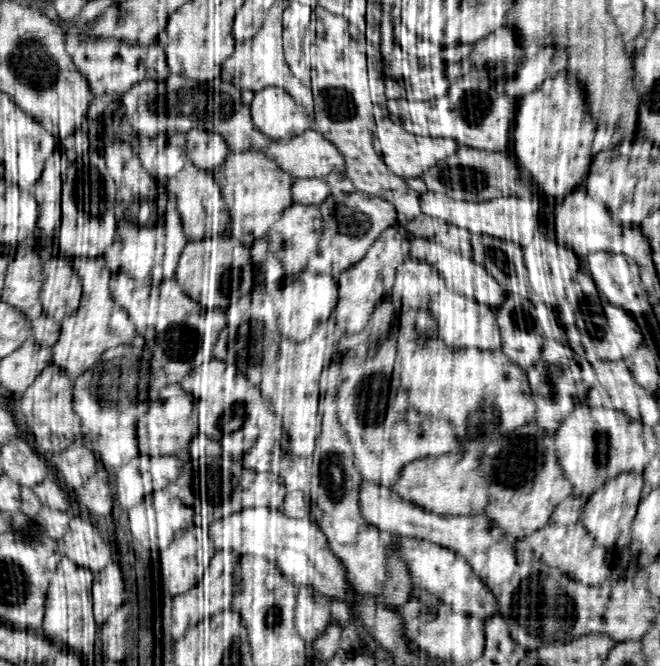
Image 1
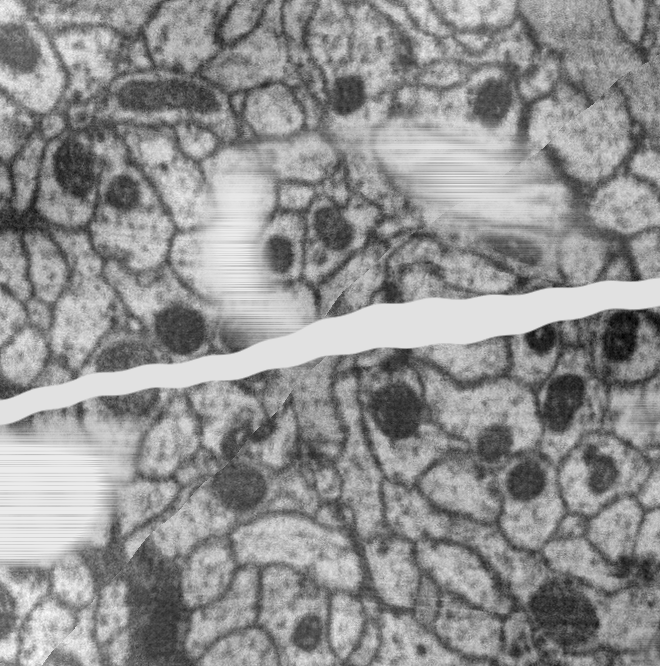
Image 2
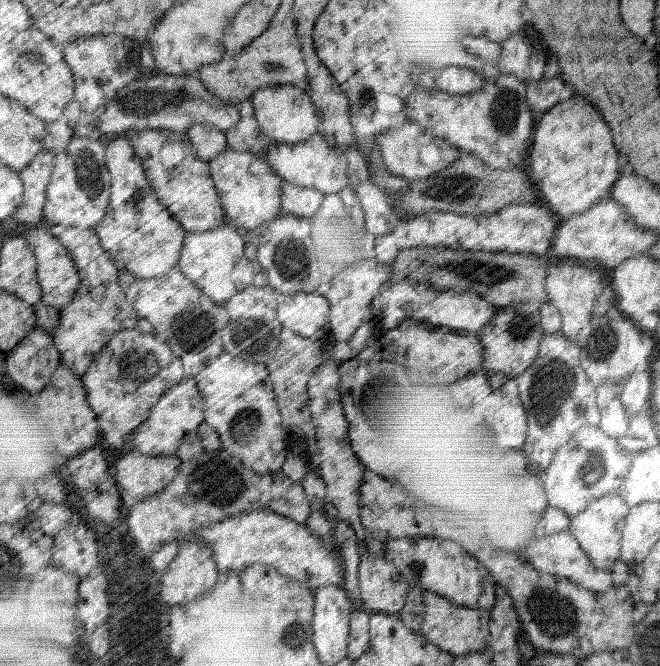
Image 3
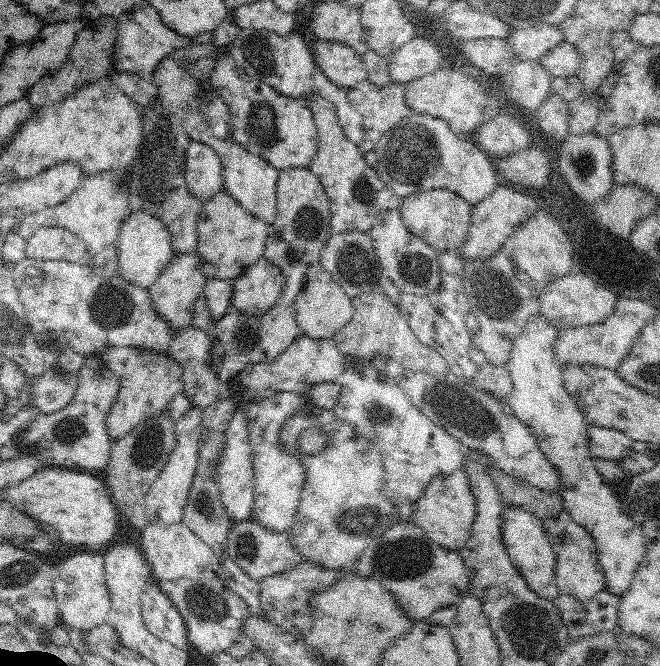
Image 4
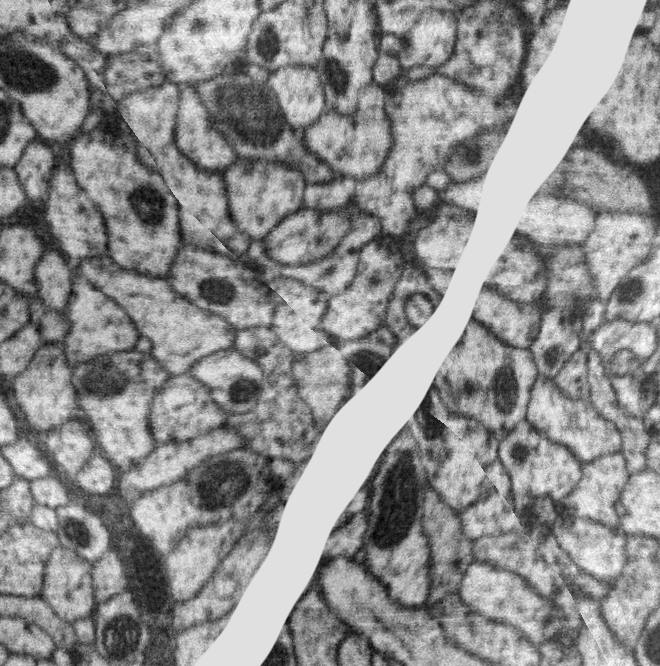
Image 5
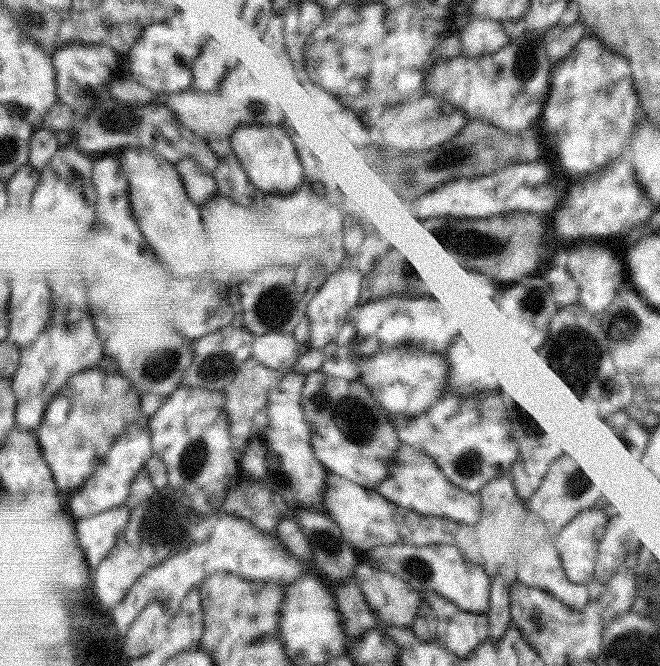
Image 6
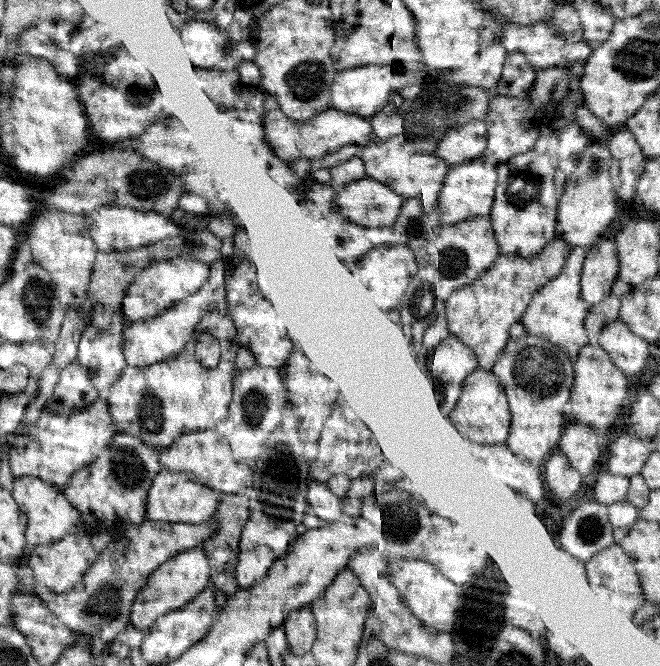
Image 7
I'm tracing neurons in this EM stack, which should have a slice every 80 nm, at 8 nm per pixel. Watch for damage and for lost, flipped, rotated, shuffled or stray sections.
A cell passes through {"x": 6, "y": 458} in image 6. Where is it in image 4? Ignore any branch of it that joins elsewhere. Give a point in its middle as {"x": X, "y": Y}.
{"x": 444, "y": 94}

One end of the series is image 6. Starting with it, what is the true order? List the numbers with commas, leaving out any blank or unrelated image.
6, 3, 2, 1, 4, 7, 5

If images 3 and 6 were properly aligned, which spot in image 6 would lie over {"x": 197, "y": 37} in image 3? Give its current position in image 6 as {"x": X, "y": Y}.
{"x": 177, "y": 61}

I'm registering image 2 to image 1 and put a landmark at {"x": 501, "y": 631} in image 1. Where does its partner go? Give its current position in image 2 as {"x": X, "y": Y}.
{"x": 522, "y": 633}

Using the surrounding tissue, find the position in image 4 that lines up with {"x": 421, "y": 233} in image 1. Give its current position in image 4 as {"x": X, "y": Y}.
{"x": 231, "y": 408}

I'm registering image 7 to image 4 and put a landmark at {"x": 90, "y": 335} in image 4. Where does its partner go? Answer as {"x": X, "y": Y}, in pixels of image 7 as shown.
{"x": 271, "y": 69}

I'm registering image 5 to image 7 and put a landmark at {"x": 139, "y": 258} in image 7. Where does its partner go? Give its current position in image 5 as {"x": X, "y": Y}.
{"x": 528, "y": 248}

